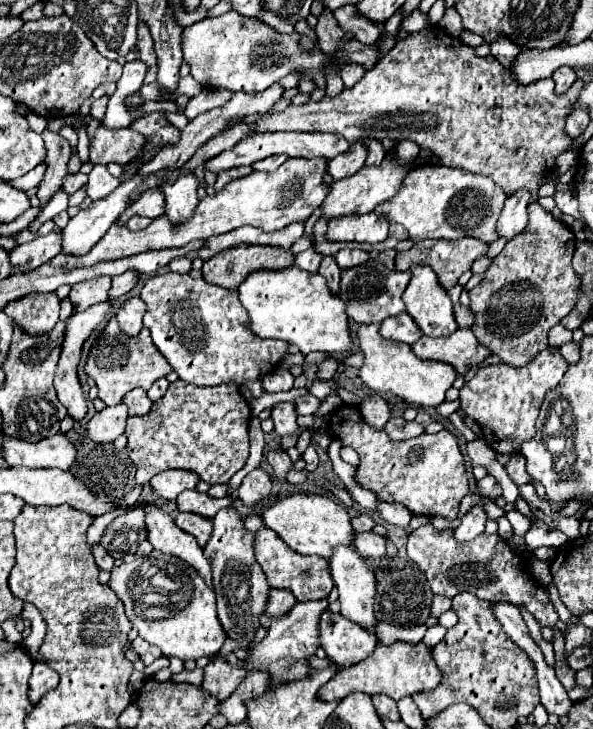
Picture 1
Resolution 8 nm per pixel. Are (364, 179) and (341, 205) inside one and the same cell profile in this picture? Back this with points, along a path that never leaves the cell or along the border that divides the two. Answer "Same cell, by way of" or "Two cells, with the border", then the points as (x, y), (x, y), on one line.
Same cell, by way of (353, 193)

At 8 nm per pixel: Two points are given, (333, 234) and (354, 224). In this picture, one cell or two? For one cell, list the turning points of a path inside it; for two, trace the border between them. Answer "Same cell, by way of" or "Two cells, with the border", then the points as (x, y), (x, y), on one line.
Same cell, by way of (343, 229)

